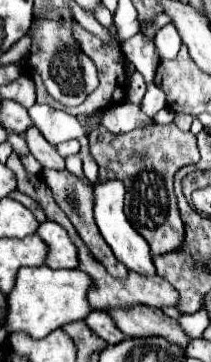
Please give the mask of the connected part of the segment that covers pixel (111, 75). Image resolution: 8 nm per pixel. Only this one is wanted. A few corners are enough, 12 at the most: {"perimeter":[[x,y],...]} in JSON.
{"perimeter":[[74,24],[74,36],[98,68],[100,86],[68,114],[90,114],[122,100],[124,70],[118,46]]}

